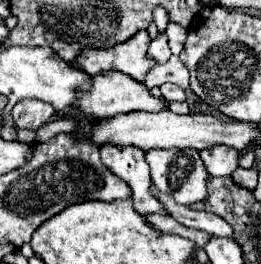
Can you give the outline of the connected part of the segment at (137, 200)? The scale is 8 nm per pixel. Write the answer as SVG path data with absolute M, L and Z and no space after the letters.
M101 146L101 162L131 188L131 200L135 212L141 216L149 214L169 214L163 202L151 194L153 180L145 152L135 146Z

